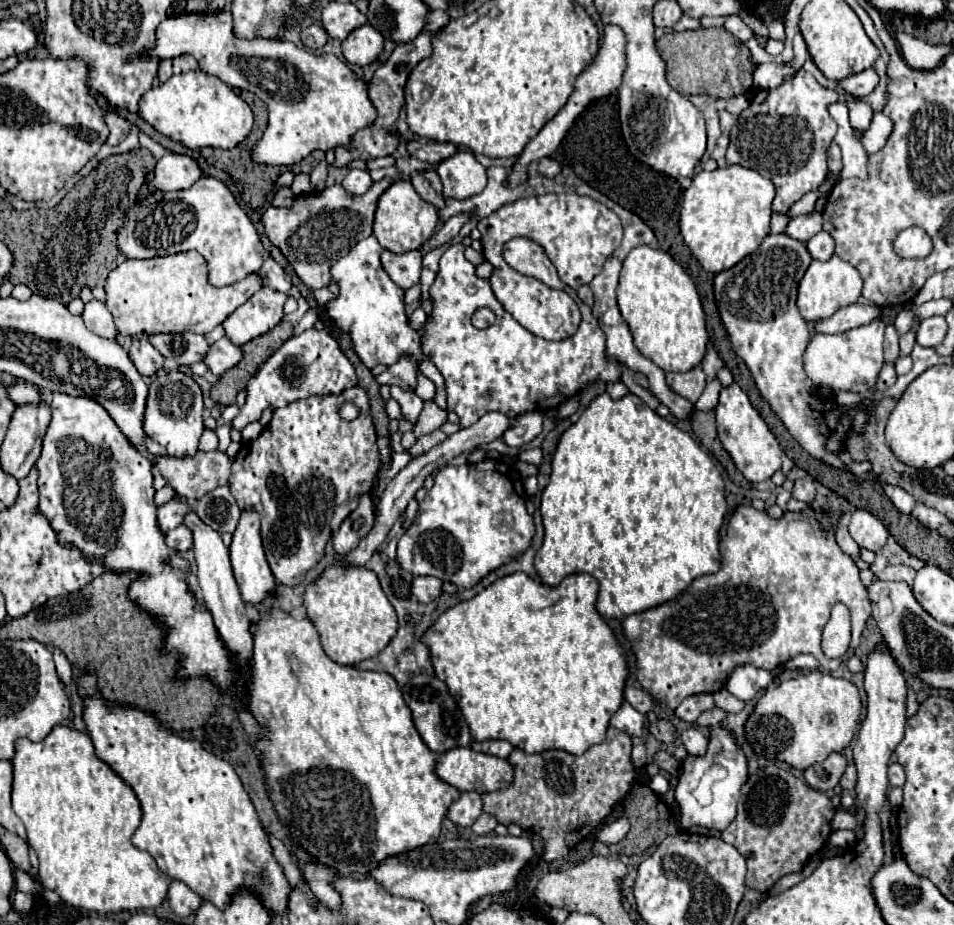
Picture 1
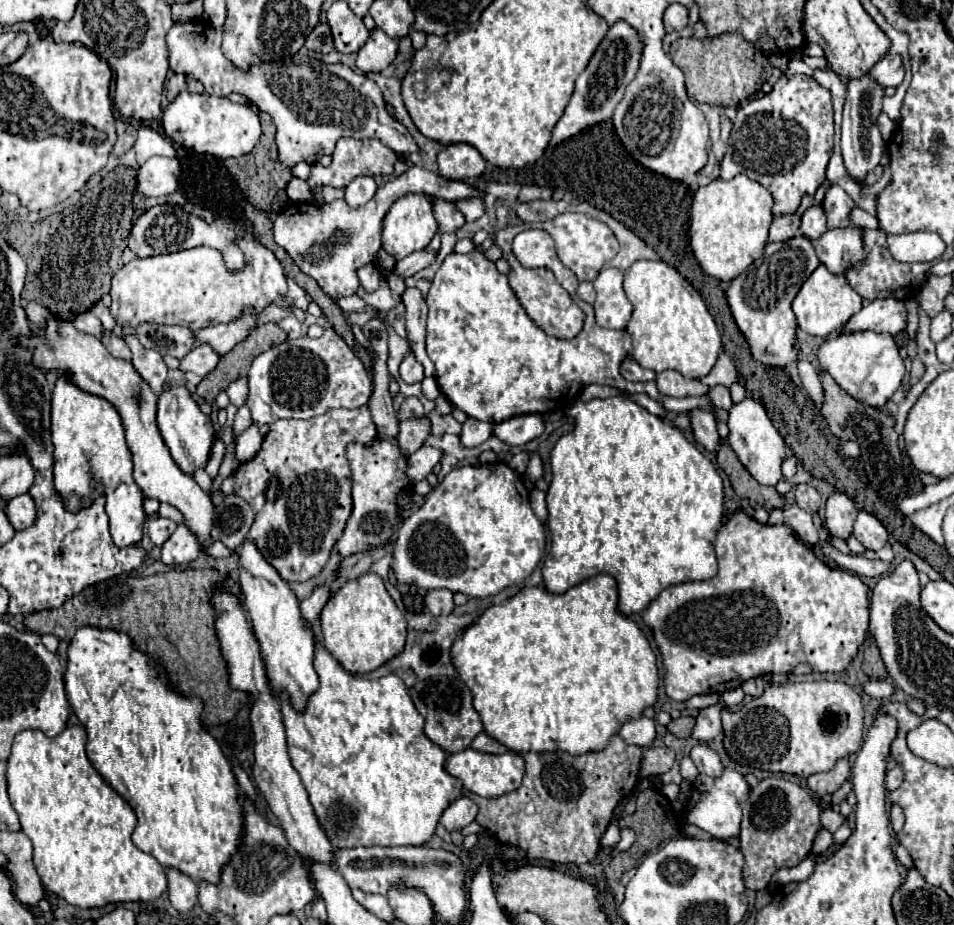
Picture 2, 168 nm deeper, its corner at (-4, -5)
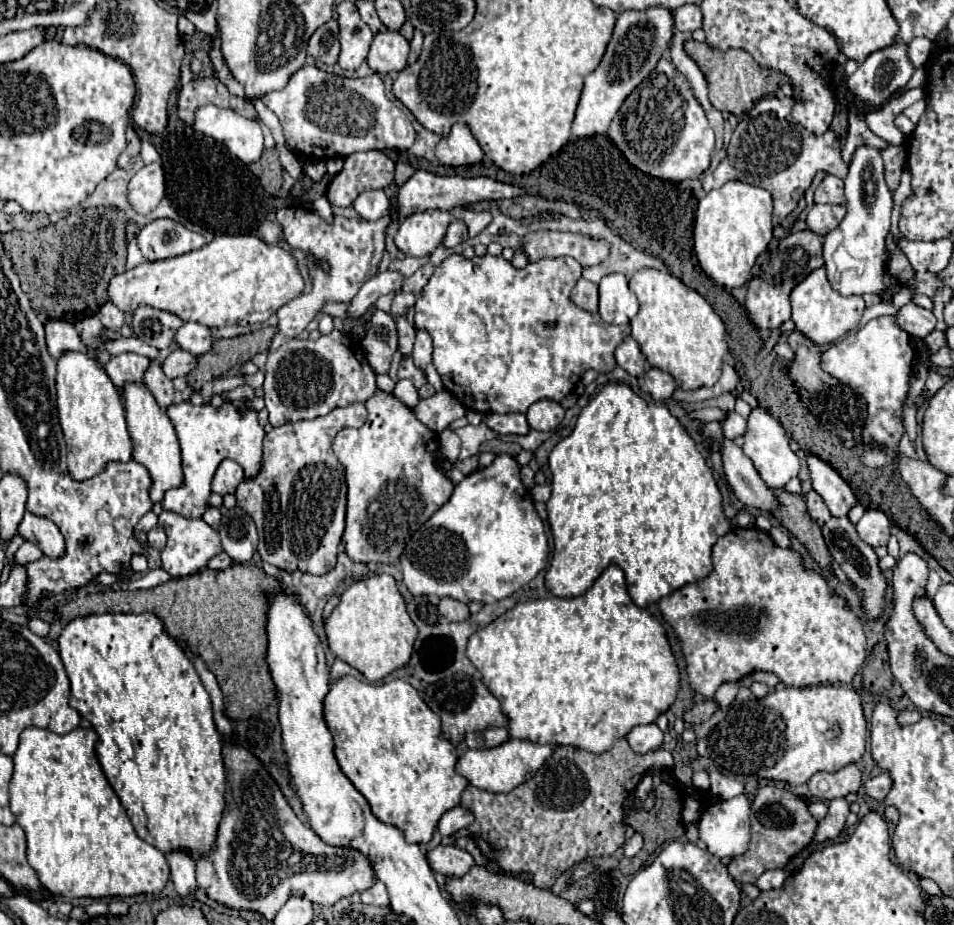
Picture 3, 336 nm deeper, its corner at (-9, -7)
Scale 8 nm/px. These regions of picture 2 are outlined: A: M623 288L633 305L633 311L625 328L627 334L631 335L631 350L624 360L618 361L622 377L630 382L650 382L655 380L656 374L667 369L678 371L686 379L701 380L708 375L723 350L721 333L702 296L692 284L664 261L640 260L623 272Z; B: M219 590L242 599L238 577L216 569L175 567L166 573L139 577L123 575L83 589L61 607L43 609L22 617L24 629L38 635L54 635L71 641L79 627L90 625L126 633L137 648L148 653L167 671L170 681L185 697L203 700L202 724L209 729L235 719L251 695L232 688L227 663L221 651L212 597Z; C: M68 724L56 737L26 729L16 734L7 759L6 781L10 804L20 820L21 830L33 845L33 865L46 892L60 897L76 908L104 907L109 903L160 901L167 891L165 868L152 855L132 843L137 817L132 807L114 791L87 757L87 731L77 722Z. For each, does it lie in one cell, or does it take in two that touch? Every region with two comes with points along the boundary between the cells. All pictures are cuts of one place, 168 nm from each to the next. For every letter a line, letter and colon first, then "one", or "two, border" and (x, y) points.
A: two, border (630, 353), (640, 365), (645, 368), (651, 368), (656, 373)
B: one
C: one

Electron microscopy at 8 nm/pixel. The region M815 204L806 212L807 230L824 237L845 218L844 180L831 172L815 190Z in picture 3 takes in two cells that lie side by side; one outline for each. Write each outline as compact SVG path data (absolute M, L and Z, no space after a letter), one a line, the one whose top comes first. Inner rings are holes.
M831 172L825 177L815 190L815 204L832 204L846 206L844 195L844 180L837 176L837 173Z
M814 204L806 212L807 230L824 237L845 218L846 206Z

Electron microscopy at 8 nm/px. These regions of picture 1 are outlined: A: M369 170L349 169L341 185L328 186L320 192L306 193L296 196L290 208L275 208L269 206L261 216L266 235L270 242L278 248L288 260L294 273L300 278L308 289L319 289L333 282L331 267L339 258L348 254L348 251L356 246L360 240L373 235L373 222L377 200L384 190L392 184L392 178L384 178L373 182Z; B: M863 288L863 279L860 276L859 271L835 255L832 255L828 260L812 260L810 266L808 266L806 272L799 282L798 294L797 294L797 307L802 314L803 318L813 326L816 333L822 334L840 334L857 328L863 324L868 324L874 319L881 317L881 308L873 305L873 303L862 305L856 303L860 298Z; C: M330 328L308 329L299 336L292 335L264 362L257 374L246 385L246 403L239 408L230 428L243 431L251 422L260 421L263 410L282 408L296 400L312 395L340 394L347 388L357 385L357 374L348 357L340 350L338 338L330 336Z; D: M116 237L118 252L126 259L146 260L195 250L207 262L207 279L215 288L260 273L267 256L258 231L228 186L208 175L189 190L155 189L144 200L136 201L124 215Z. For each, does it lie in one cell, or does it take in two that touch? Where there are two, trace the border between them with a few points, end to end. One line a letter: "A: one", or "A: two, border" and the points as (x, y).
A: two, border (373, 182), (364, 193), (360, 194), (349, 193), (341, 184)
B: two, border (855, 303), (840, 307), (827, 317), (820, 318), (810, 324)
C: one
D: one

